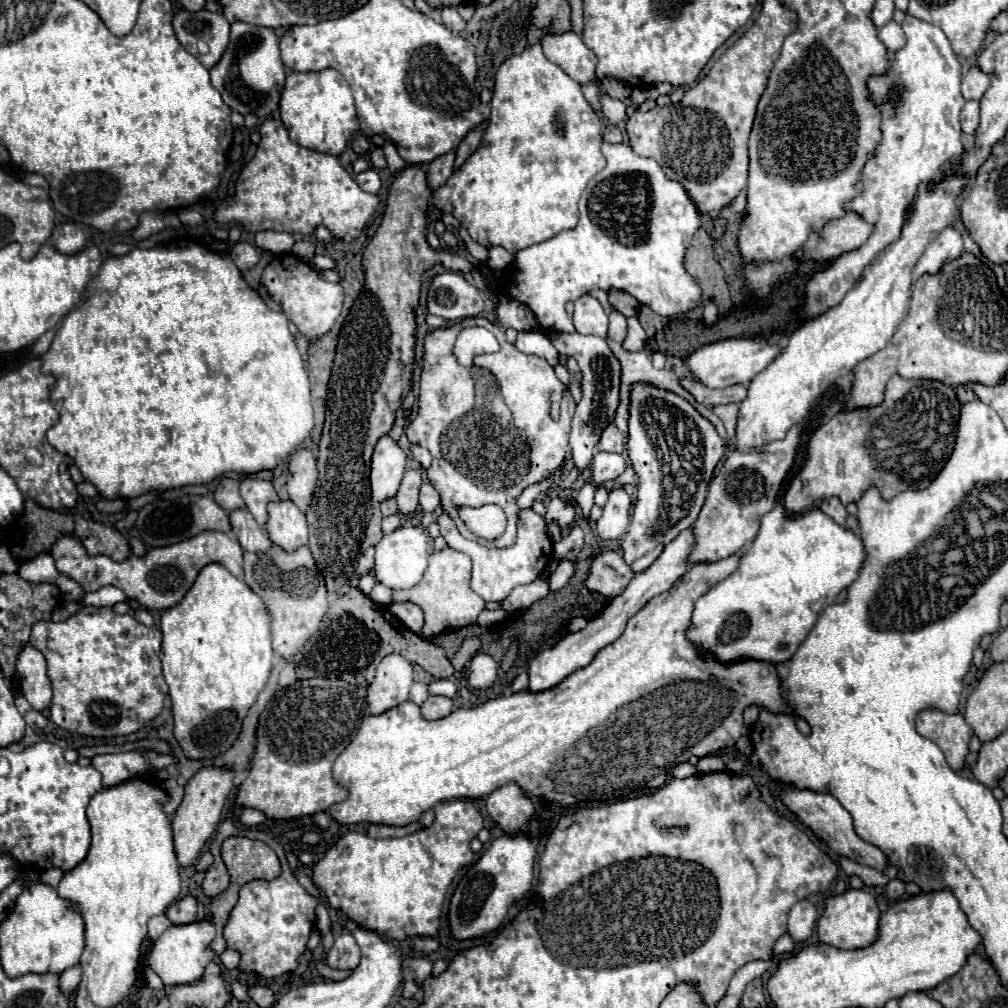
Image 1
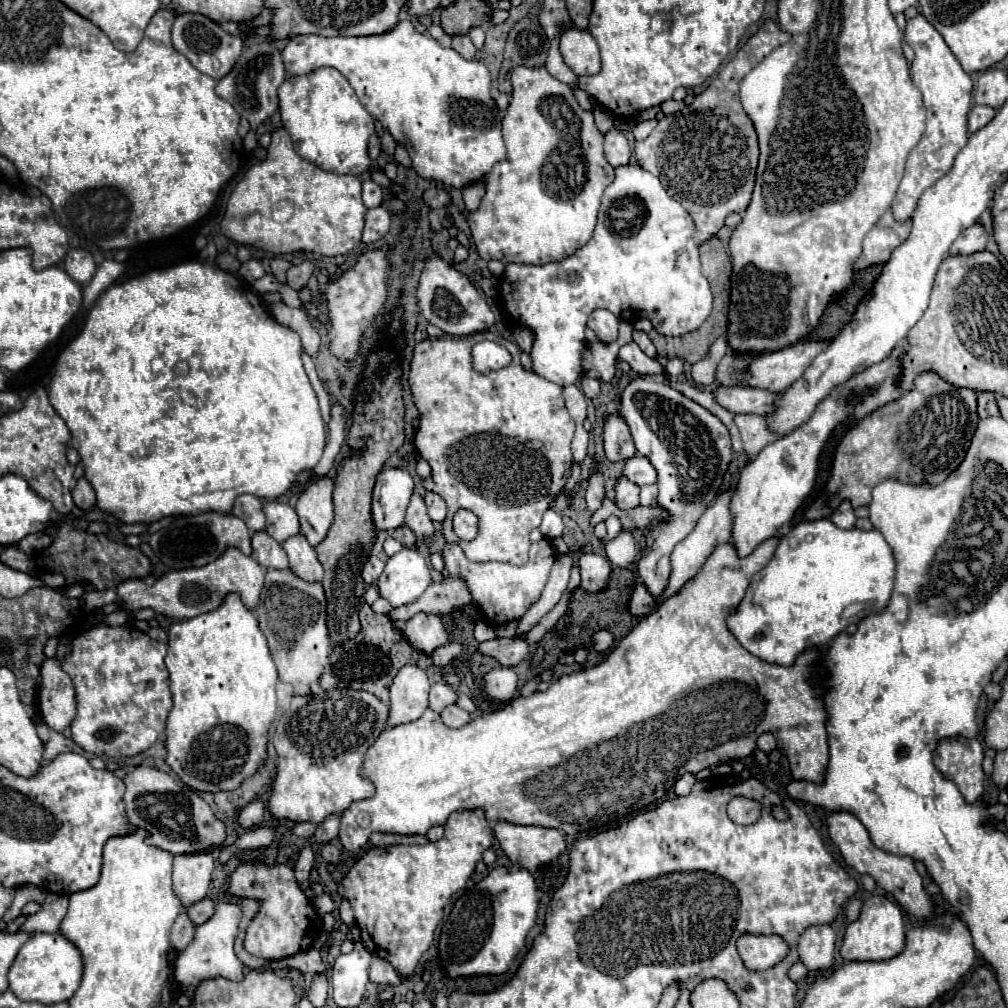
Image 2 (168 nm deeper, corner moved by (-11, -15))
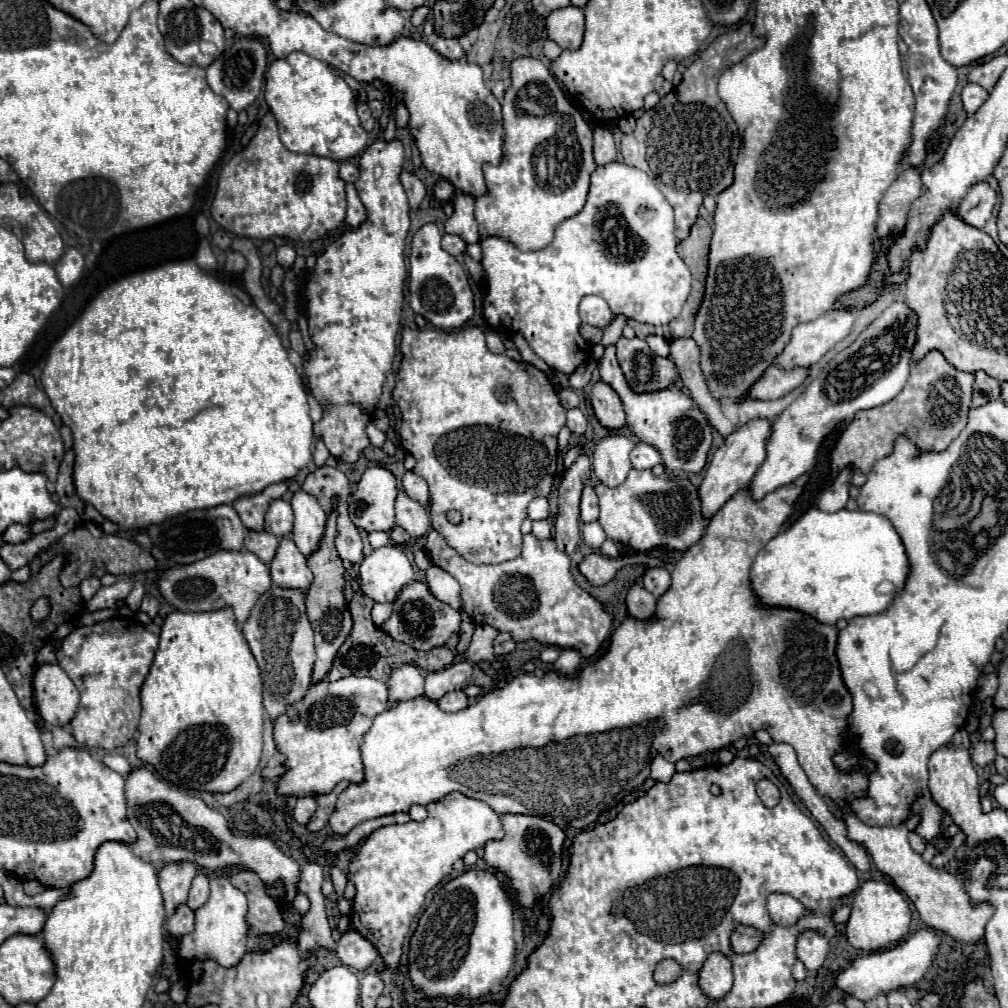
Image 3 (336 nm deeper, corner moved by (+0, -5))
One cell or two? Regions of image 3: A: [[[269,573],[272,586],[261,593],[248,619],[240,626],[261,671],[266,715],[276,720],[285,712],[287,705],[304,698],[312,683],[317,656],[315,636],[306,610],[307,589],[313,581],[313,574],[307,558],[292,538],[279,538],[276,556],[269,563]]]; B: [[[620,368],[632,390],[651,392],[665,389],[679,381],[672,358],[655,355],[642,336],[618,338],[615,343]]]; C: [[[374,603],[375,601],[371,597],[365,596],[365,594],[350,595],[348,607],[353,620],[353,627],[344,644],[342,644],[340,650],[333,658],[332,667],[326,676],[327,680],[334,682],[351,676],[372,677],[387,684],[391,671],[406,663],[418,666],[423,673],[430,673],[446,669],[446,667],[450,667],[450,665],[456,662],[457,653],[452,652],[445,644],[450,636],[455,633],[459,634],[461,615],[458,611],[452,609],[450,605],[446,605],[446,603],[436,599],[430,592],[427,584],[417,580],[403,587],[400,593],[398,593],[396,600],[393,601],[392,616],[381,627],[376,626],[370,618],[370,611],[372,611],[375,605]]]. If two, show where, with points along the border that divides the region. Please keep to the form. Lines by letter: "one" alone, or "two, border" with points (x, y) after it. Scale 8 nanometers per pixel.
A: two, border (273, 584), (286, 587), (300, 587), (306, 590)
B: one
C: two, border (379, 628), (396, 640), (421, 650), (427, 651), (431, 648), (444, 646)

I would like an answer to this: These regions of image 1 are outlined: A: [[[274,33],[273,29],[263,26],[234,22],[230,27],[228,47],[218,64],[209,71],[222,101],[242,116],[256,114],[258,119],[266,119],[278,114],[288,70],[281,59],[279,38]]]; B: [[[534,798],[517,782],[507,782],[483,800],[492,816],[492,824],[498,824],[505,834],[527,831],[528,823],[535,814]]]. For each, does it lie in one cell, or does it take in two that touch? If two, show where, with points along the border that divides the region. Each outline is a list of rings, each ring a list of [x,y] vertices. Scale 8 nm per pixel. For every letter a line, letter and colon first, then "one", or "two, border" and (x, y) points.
A: one
B: one

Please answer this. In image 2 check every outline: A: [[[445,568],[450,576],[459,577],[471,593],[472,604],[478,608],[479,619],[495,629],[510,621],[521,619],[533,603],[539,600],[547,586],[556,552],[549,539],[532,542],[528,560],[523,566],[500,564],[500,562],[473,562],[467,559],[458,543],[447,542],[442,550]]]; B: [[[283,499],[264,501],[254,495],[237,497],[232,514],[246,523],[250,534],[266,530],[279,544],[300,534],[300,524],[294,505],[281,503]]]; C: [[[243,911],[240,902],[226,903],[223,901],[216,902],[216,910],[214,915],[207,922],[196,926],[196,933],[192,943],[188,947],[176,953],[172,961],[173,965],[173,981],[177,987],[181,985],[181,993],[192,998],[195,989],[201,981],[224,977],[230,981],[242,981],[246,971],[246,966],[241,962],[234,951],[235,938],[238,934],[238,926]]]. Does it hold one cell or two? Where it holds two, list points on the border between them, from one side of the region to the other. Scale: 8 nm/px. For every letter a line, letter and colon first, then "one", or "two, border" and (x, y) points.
A: one
B: two, border (265, 501), (262, 504), (262, 510), (265, 516), (266, 529)
C: one

